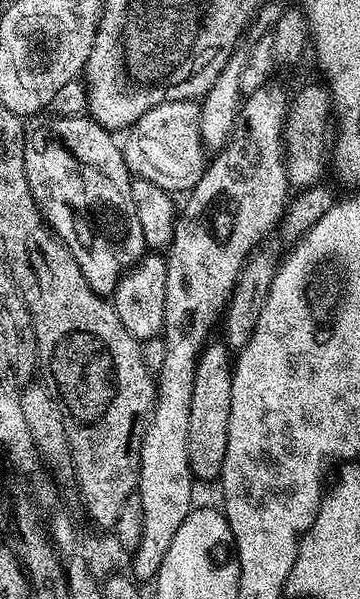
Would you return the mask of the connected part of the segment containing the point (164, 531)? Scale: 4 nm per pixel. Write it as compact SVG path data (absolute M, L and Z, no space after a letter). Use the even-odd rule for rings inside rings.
M268 83L262 85L259 89L254 89L252 93L246 94L243 98L242 105L239 106L239 114L237 115L237 123L233 123L233 131L231 137L223 145L222 149L214 154L215 157L210 158L209 164L204 168L201 179L186 194L187 202L181 205L175 218L175 230L173 231L173 239L165 250L167 258L167 274L165 275L165 319L163 320L163 332L161 334L165 343L165 363L161 363L161 367L157 370L157 392L155 394L155 407L148 420L147 429L143 432L143 442L141 443L141 455L139 456L139 483L137 492L141 497L142 510L144 511L144 531L141 534L140 545L130 554L131 569L129 573L136 582L147 583L154 582L155 576L161 571L161 563L165 560L165 554L169 552L169 546L173 544L173 535L177 535L177 527L181 527L181 523L185 523L185 515L189 515L193 508L191 502L191 484L193 478L191 476L191 468L189 467L189 451L187 450L187 440L189 439L189 403L193 399L193 379L195 378L195 368L199 362L199 355L204 345L208 342L209 329L216 326L217 318L226 310L227 300L231 297L231 292L235 286L237 275L241 271L241 267L245 263L245 259L252 250L254 250L263 239L263 233L267 232L275 222L278 222L279 216L282 214L283 206L289 199L289 186L287 183L287 166L285 164L285 156L283 153L283 125L287 122L287 109L289 106L289 93L286 93L281 86L276 83Z

